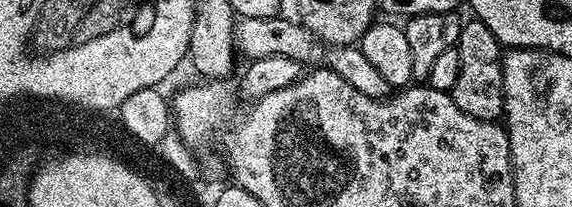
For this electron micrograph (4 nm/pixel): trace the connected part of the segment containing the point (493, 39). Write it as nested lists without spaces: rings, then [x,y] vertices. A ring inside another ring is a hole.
[[[470,17],[463,22],[456,46],[460,53],[460,75],[456,77],[456,85],[452,85],[448,93],[452,101],[456,101],[457,107],[464,109],[468,117],[476,117],[480,121],[501,120],[506,106],[502,76],[504,51],[497,37],[492,33],[492,29],[488,29],[488,25]]]

